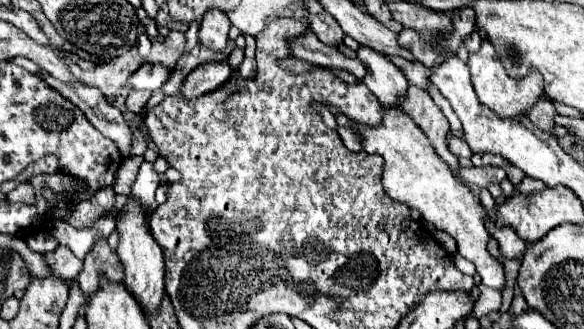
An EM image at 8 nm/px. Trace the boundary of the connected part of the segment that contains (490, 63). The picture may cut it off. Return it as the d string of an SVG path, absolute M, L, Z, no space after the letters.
M482 42L480 50L476 54L470 54L468 66L480 104L496 112L498 118L518 118L522 114L528 114L542 96L540 74L530 74L528 78L522 78L522 82L514 82L514 78L506 76L504 66L500 66L500 58L496 58L496 52L492 50L492 46L488 46L488 42Z

